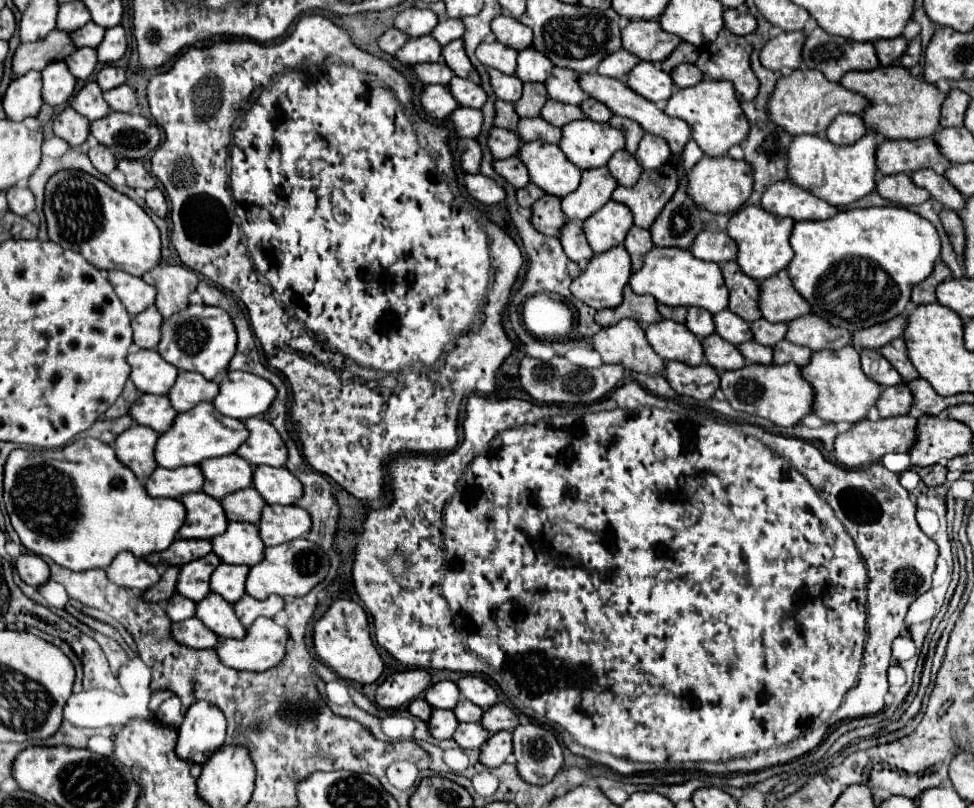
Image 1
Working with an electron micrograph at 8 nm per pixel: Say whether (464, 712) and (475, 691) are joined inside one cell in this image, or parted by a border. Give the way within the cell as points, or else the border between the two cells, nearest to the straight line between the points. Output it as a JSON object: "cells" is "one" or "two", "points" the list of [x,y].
{"cells":"two","points":[[461,696],[465,697],[467,700],[470,700],[471,702],[473,702],[473,704],[477,704],[477,706],[483,708],[484,711]]}

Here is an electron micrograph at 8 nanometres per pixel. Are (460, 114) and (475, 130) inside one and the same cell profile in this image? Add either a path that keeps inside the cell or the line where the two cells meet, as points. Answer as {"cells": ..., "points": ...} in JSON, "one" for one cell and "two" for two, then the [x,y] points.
{"cells":"one","points":[[475,126]]}

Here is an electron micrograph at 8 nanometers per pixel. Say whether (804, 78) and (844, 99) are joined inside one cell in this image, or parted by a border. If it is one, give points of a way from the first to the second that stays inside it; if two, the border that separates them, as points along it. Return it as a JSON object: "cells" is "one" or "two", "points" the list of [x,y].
{"cells":"one","points":[[821,99]]}

